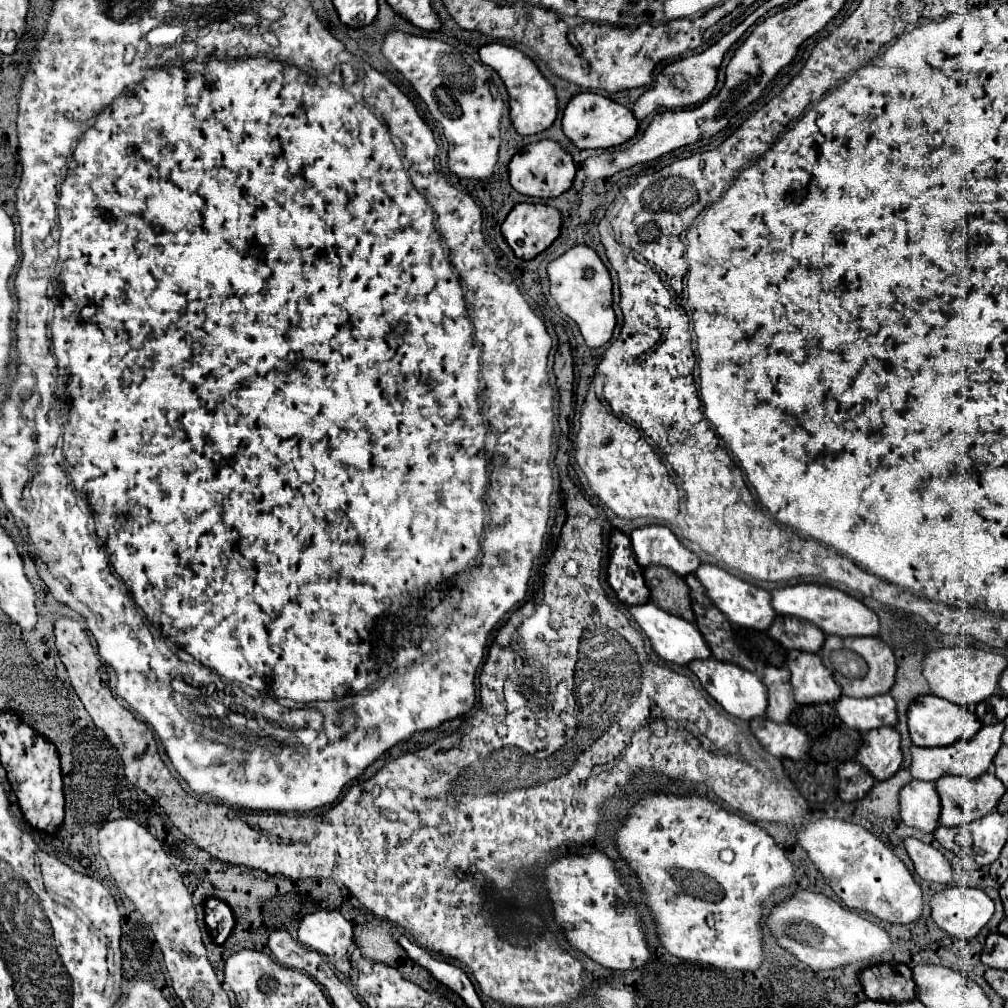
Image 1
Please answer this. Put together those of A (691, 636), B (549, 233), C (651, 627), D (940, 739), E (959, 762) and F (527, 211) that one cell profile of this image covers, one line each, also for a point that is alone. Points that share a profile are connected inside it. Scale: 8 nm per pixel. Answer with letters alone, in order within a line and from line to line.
A C
B F
D
E

